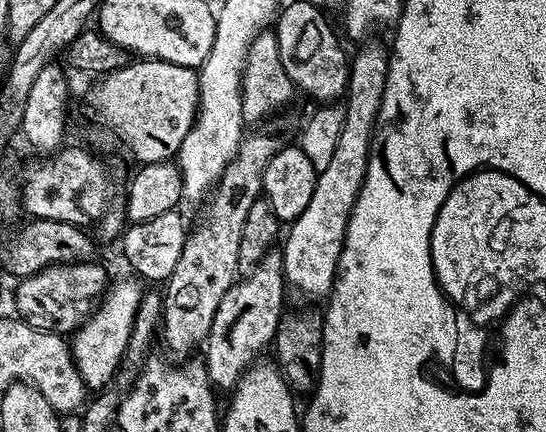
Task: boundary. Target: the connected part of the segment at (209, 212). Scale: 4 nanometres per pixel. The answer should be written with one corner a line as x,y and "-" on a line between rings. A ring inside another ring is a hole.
265,129
250,130
242,138
235,157
213,188
211,198
204,204
205,212
202,213
197,228
194,231
192,228
186,234
183,253
167,280
166,287
169,288
163,291
163,339
165,335
165,347
174,360
184,361
190,358
196,352
193,350
196,347
198,350
204,344
205,338
209,336
211,321
215,321
215,309
219,309
219,301
223,301
223,293
227,293
227,289
231,289
231,285
239,278
239,237
243,237
243,221
247,221
247,212
251,210
251,205
255,205
255,201
262,198
261,186
267,161
271,161
271,157
275,157
275,153
283,146
283,139
279,136
261,130

